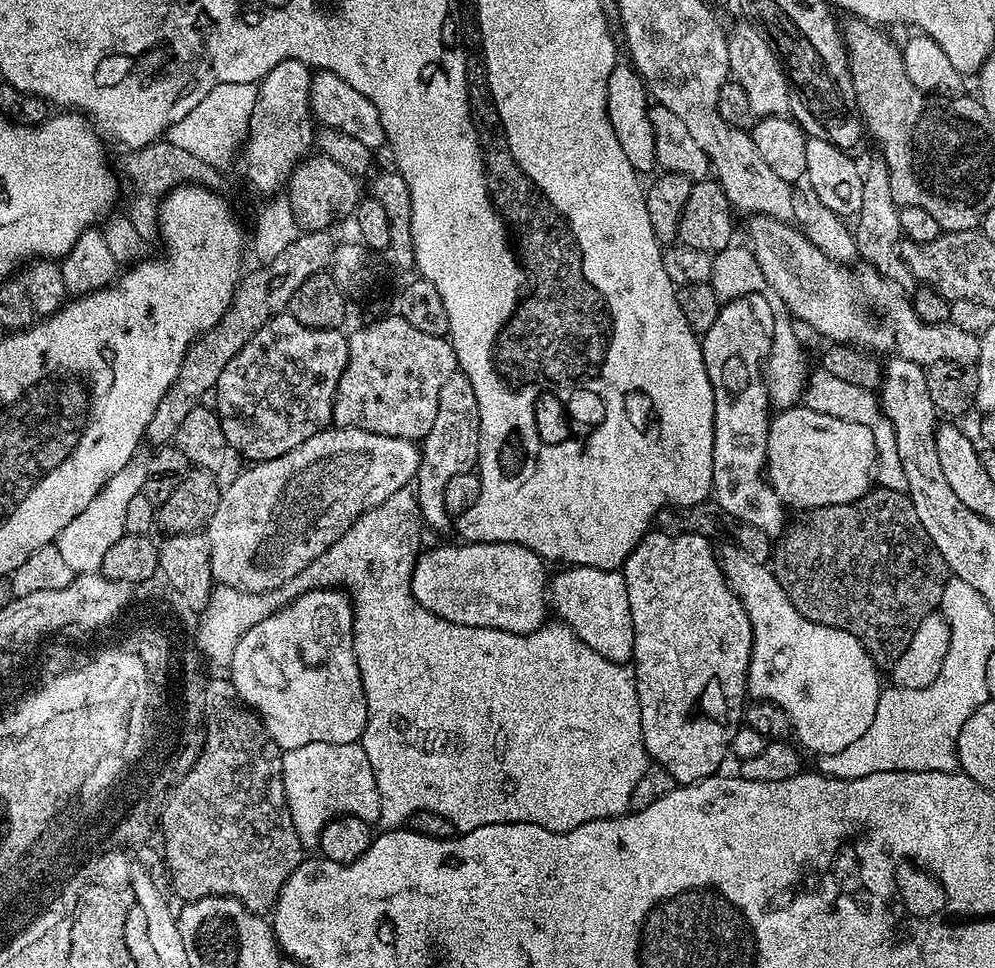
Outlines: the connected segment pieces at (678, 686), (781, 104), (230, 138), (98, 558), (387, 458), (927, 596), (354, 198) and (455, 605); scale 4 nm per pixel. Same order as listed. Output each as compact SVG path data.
M659 530L649 531L638 542L638 546L628 555L622 569L626 594L628 595L628 613L632 619L634 630L634 646L631 663L636 673L636 689L638 690L638 706L642 714L642 738L648 751L649 761L662 770L666 770L676 779L677 785L696 784L707 776L715 776L721 771L724 759L729 759L734 734L742 727L746 707L746 689L748 687L748 667L752 653L752 627L750 618L742 606L742 602L734 594L734 590L724 577L720 566L717 549L712 549L713 541L707 536L683 532L675 536Z
M751 22L736 24L727 33L728 37L728 71L731 79L736 80L746 92L750 101L750 110L759 118L762 116L788 116L792 106L792 89L780 58L768 40Z
M219 83L211 88L202 101L194 106L181 122L174 123L165 132L164 139L202 159L210 166L224 172L237 159L239 150L247 139L253 111L256 109L259 87L252 83Z
M136 460L136 464L126 462L110 482L97 496L66 526L56 537L54 543L58 550L62 550L62 559L72 567L73 573L76 574L96 574L100 572L102 558L106 558L106 550L118 542L126 533L124 523L126 522L126 506L129 505L130 498L134 495L143 493L144 483L146 482L146 473L144 473L144 464Z
M329 426L323 432L314 434L314 438L302 442L302 446L298 446L278 458L253 463L248 466L245 472L238 473L229 484L225 483L223 485L218 510L214 510L214 514L208 523L206 535L210 542L210 570L212 571L213 581L217 585L226 588L237 588L243 592L273 592L275 588L281 588L286 582L294 579L298 574L302 574L302 570L309 568L327 548L333 548L340 540L343 532L348 531L352 527L352 523L363 512L369 512L371 508L377 508L379 504L386 502L386 498L390 498L398 490L409 487L415 481L419 465L420 448L411 440L390 438L382 434L367 432L361 428L338 428L335 426Z
M876 486L854 502L822 506L797 516L775 541L770 567L798 614L816 624L854 634L878 666L898 662L902 650L910 646L918 622L939 609L942 590L950 579L948 565L918 522L918 510L914 510L911 498Z
M312 154L301 159L286 181L286 199L301 232L326 232L333 227L331 224L336 224L347 216L349 219L362 199L362 193L356 184L359 184L357 177L342 170L342 166L338 166L328 156Z
M455 542L441 548L421 551L412 571L412 597L430 616L446 622L475 628L493 628L514 634L532 632L545 623L544 568L545 561L526 546L517 544L470 544Z

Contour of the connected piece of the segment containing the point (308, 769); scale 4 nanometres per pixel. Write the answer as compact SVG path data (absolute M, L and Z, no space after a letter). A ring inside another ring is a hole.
M310 742L310 746L298 746L298 766L302 776L302 806L288 804L294 830L304 845L317 843L324 827L339 816L362 818L375 825L380 818L378 782L374 782L374 770L370 770L370 758L358 742L335 744L334 742Z

